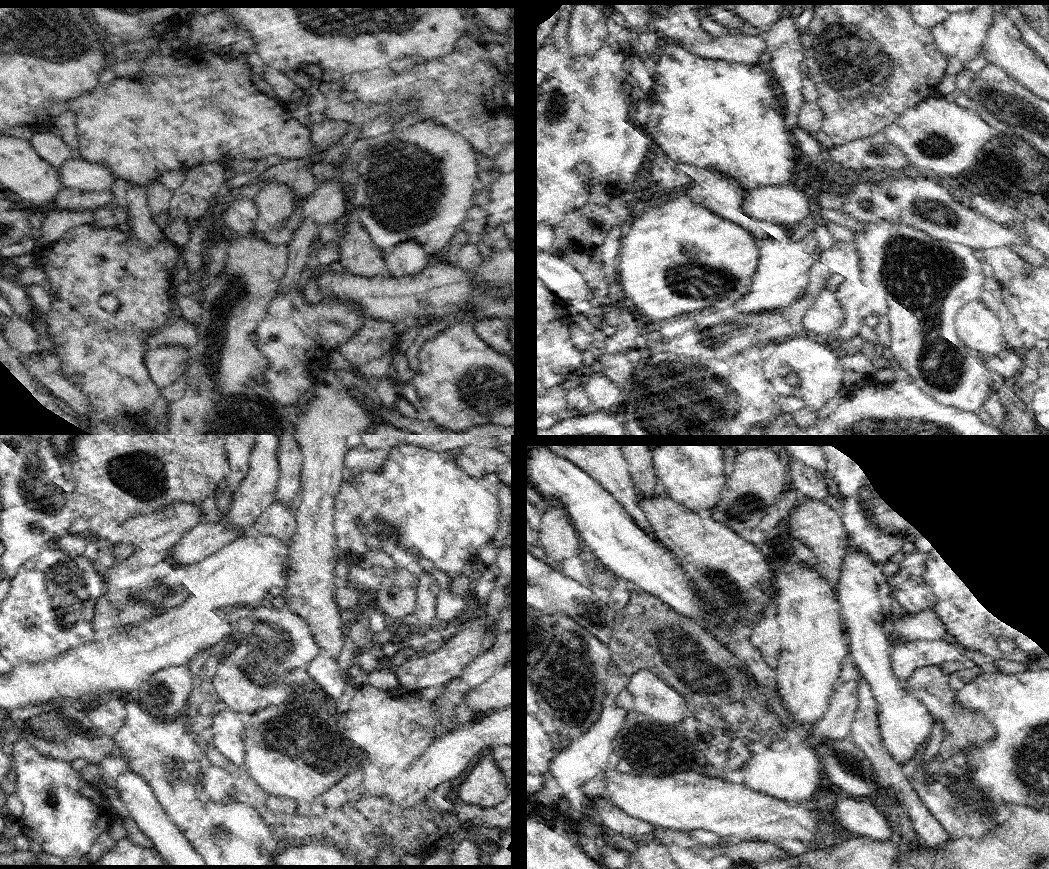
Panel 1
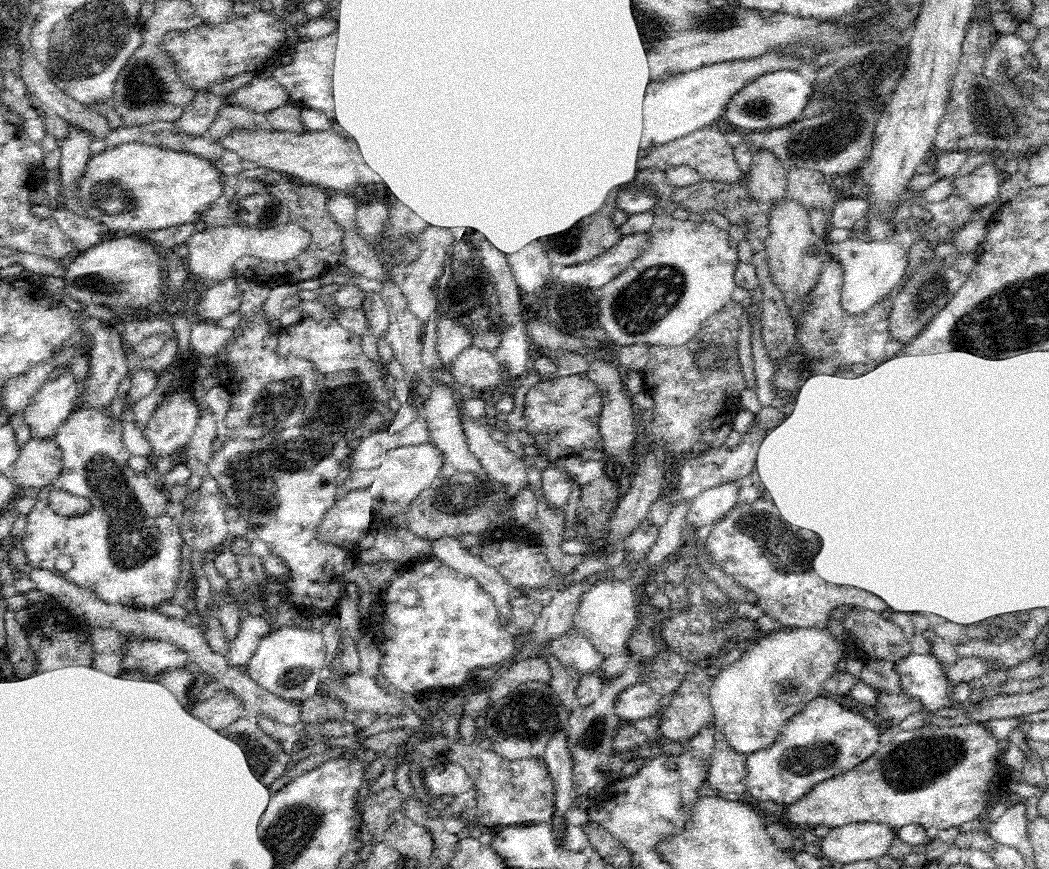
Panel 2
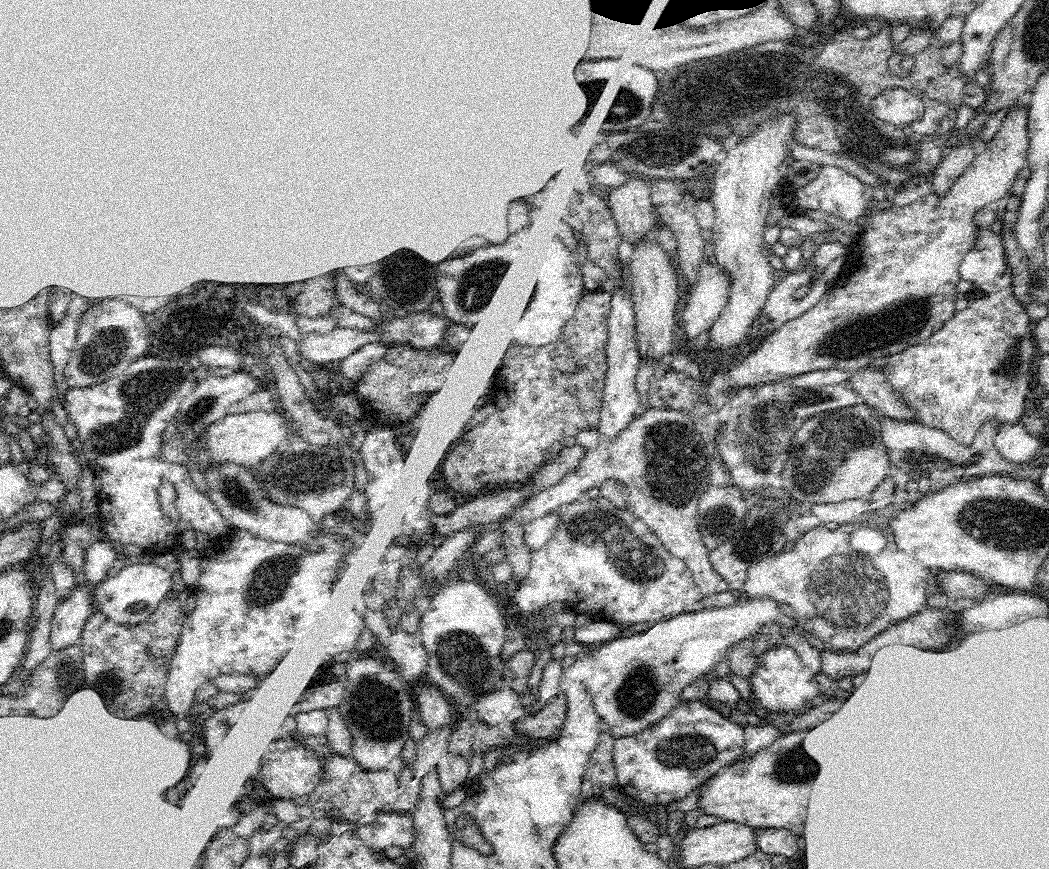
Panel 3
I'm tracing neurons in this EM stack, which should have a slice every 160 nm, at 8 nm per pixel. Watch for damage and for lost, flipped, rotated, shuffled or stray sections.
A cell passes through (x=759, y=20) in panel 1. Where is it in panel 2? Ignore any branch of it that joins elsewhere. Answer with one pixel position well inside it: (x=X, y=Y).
(x=40, y=462)

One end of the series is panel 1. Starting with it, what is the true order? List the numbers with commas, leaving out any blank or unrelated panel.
1, 3, 2

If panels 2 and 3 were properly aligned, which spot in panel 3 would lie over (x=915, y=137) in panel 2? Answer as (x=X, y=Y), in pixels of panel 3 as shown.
(x=779, y=146)

